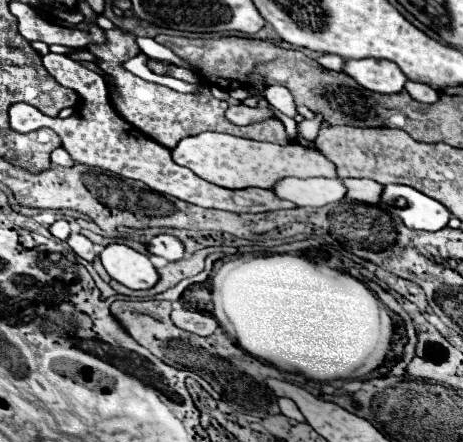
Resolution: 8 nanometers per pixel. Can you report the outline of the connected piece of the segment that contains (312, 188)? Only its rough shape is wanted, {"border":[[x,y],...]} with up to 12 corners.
{"border":[[283,178],[275,194],[297,206],[345,196],[341,178]]}

